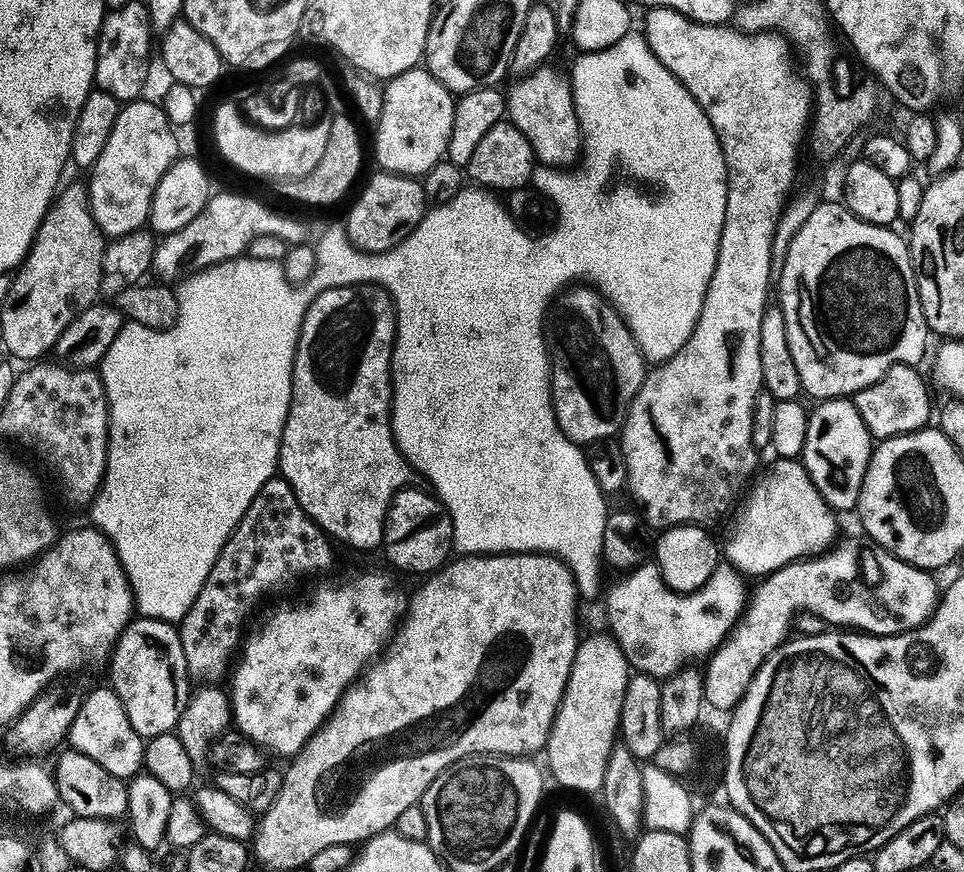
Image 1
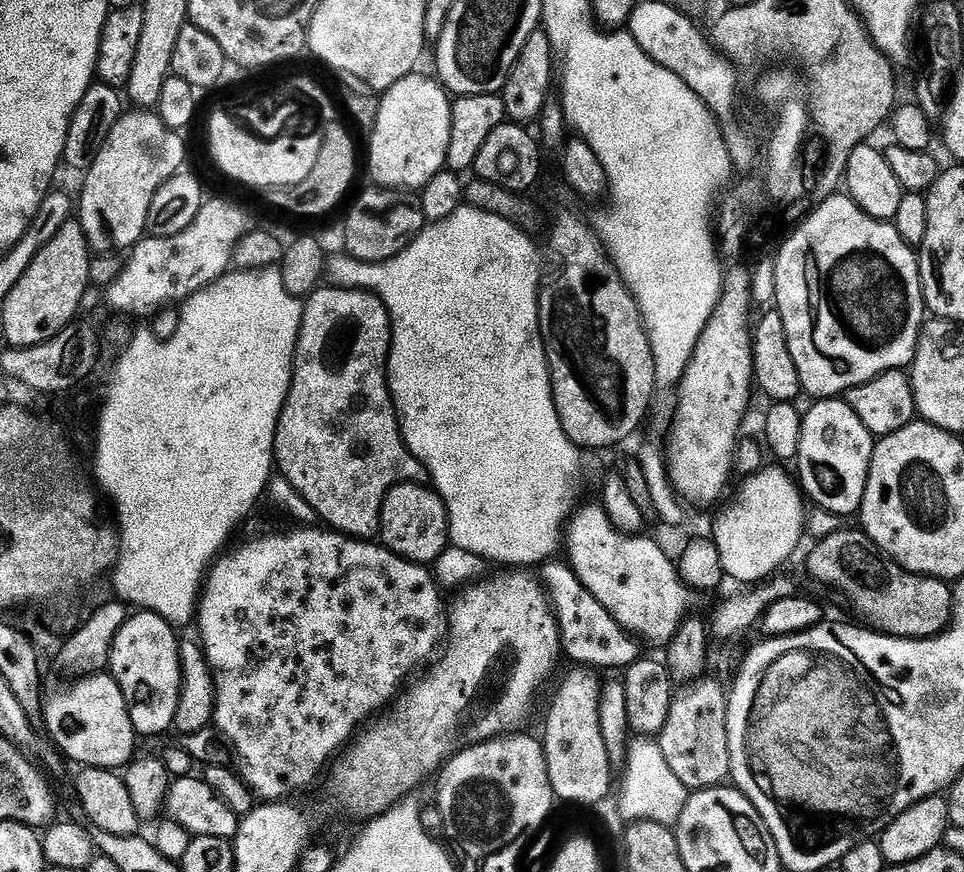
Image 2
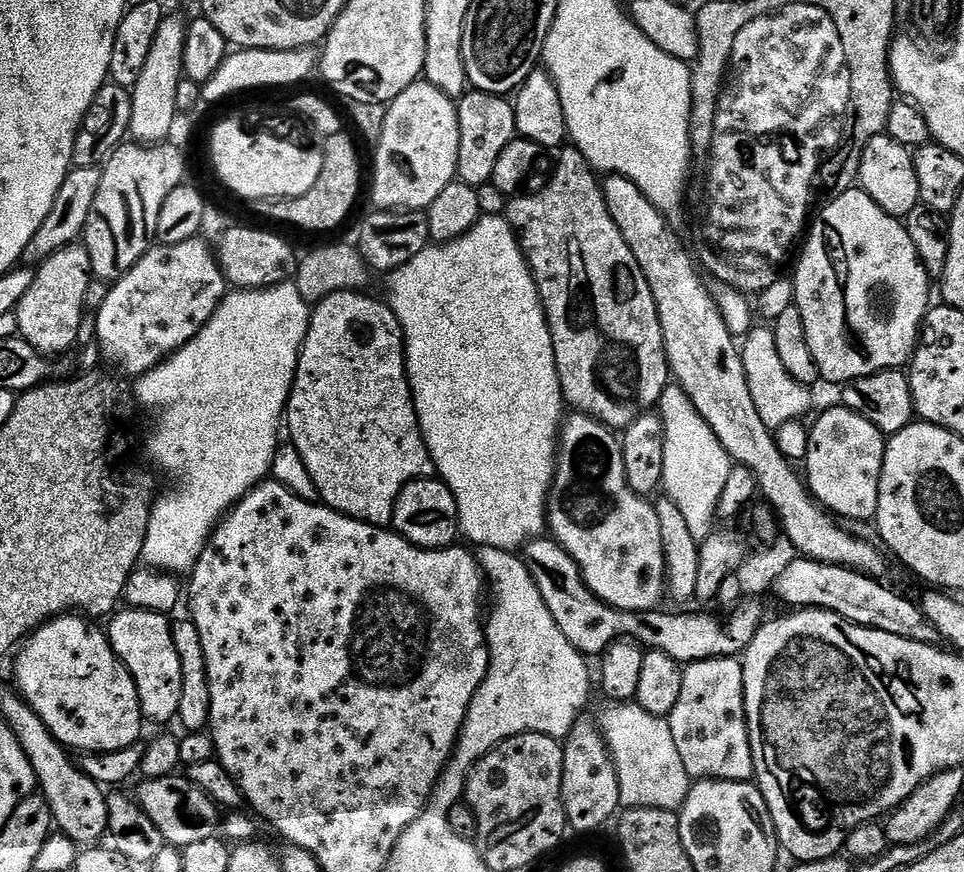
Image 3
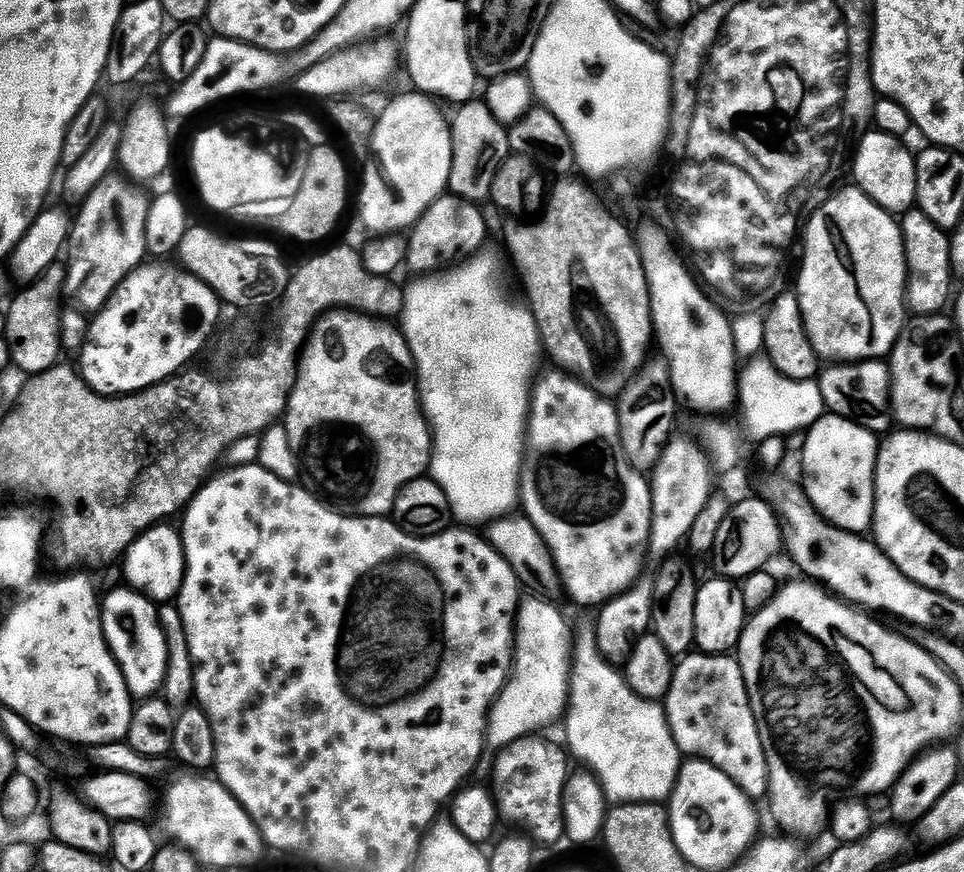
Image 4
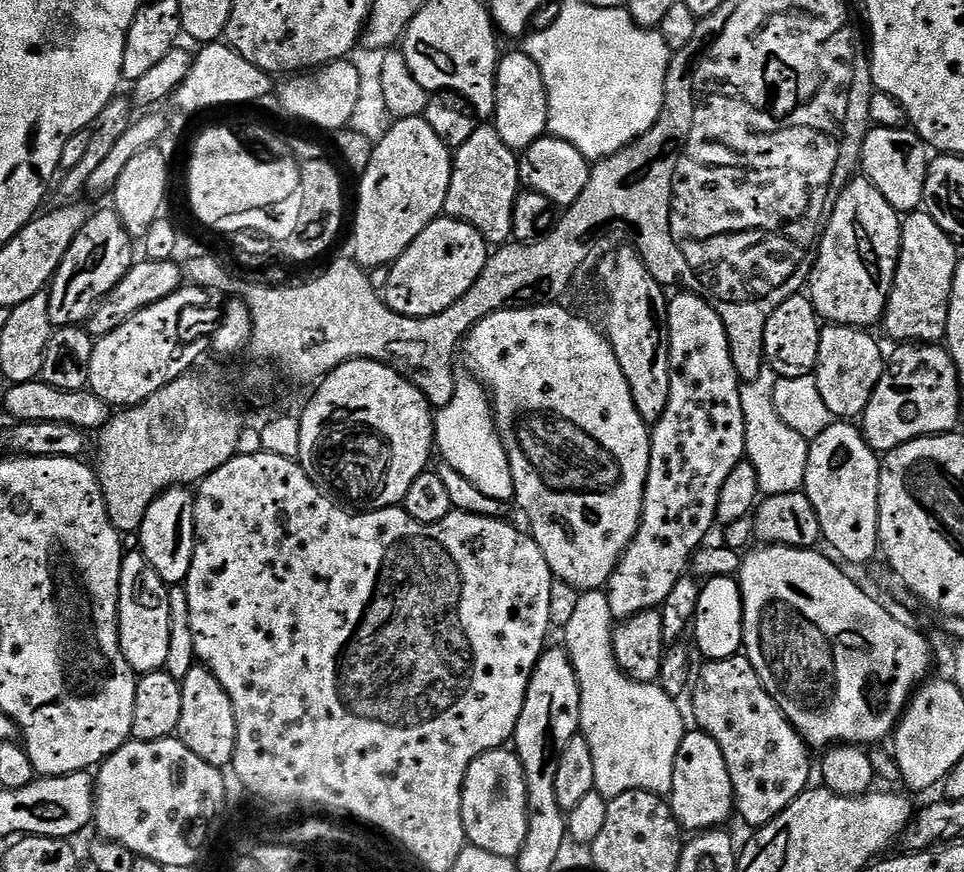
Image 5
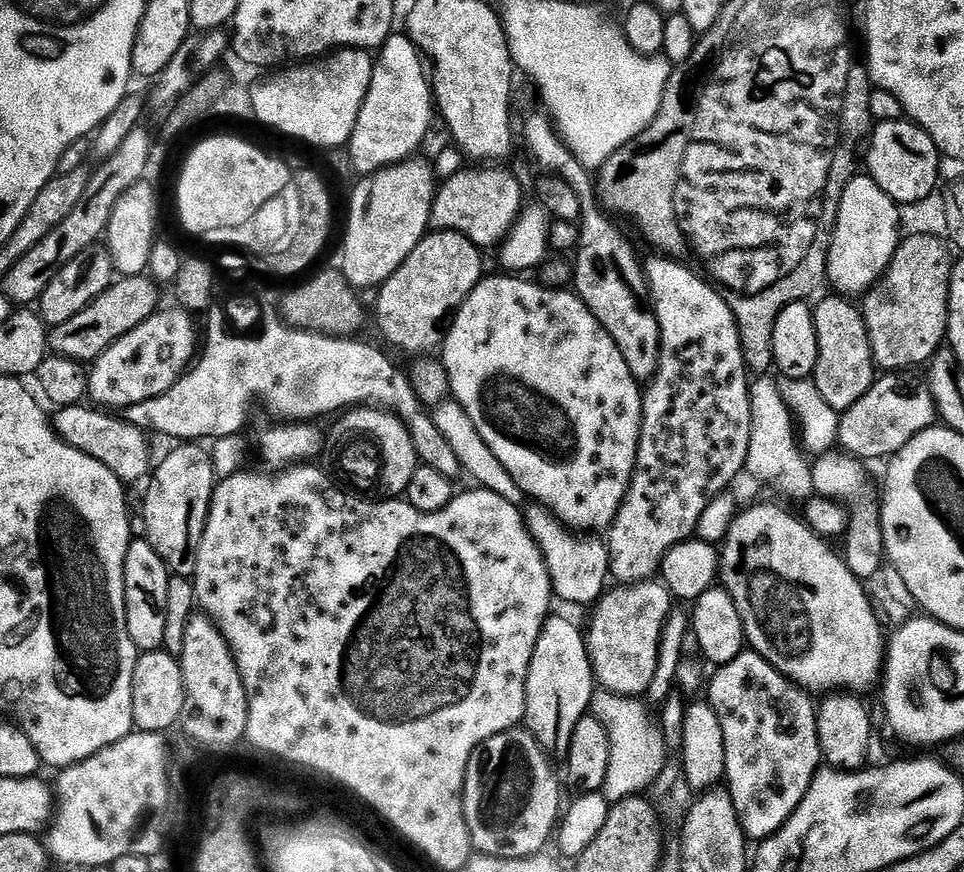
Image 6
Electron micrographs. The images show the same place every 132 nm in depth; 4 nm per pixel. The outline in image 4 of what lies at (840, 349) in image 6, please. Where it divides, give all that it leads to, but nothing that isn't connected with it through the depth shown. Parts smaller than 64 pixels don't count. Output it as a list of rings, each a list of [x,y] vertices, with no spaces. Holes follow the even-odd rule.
[[[883,359],[833,363],[821,371],[818,383],[825,409],[831,415],[853,420],[858,426],[877,434],[887,433],[893,427],[894,417],[890,407],[892,373]]]

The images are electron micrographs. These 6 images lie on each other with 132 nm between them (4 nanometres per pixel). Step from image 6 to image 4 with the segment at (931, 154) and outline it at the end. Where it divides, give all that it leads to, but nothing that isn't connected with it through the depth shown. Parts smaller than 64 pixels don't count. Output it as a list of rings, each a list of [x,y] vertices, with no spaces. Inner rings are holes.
[[[879,130],[865,131],[864,135],[859,137],[856,161],[852,164],[852,172],[856,175],[855,187],[861,188],[878,207],[893,214],[903,214],[916,204],[916,156],[904,143],[901,137],[891,136]]]

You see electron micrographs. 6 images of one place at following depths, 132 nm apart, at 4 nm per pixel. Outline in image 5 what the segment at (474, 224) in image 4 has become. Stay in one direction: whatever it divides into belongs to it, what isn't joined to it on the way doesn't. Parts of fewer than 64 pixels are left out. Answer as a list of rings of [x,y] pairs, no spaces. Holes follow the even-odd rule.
[[[451,218],[434,219],[391,265],[390,280],[382,291],[384,301],[390,310],[403,316],[426,318],[442,314],[478,282],[489,255],[489,244],[474,226]]]

